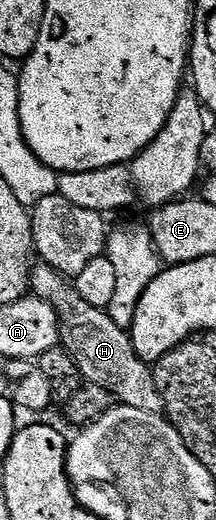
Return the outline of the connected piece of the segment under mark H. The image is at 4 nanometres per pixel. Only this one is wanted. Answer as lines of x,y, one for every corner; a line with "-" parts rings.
37,263
29,271
32,296
43,299
55,307
61,318
60,344
75,359
82,378
88,384
103,387
120,404
130,405
139,411
164,414
165,408
155,387
150,362
137,357
130,334
114,323
104,309
91,307
77,294
76,288
57,270
44,263

